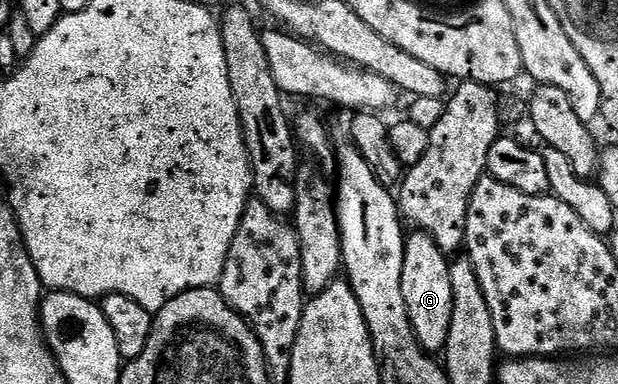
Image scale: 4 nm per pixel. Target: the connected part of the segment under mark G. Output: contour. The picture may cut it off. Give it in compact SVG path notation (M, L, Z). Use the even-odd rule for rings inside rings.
M419 231L409 232L404 243L402 299L406 299L406 315L410 315L410 323L418 343L428 354L439 354L450 335L450 315L454 315L454 291L450 288L450 257L436 246L430 235Z

